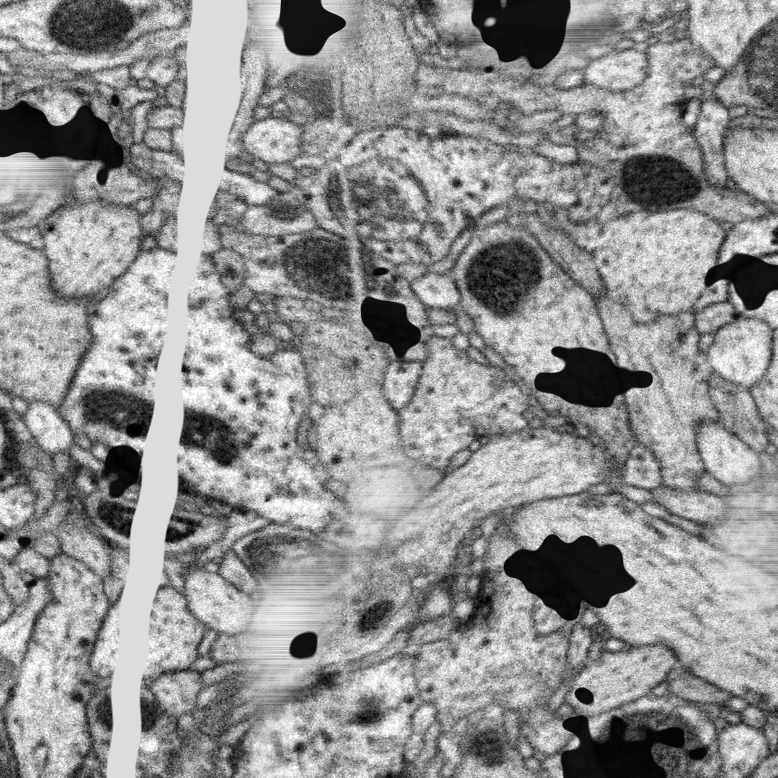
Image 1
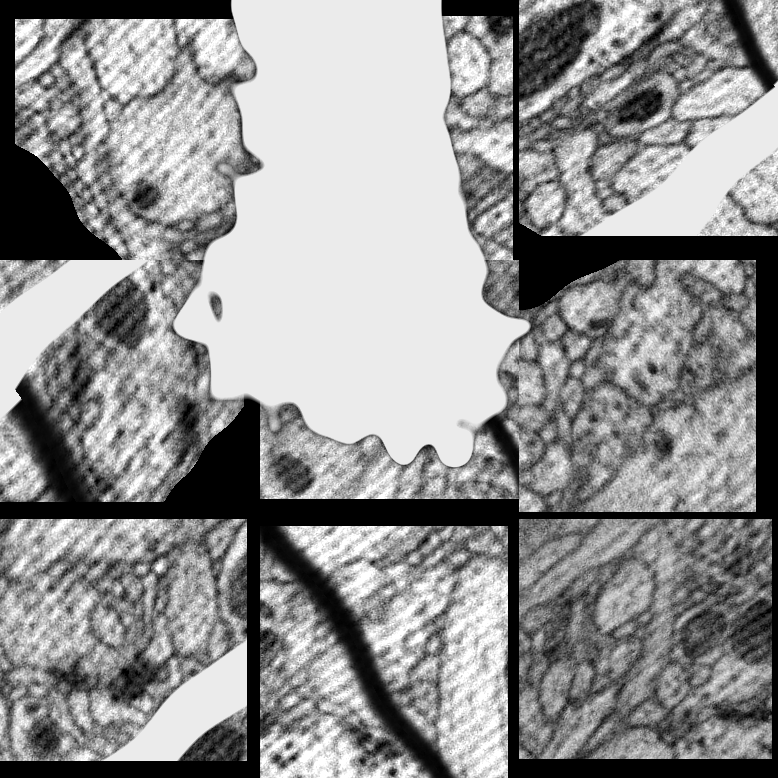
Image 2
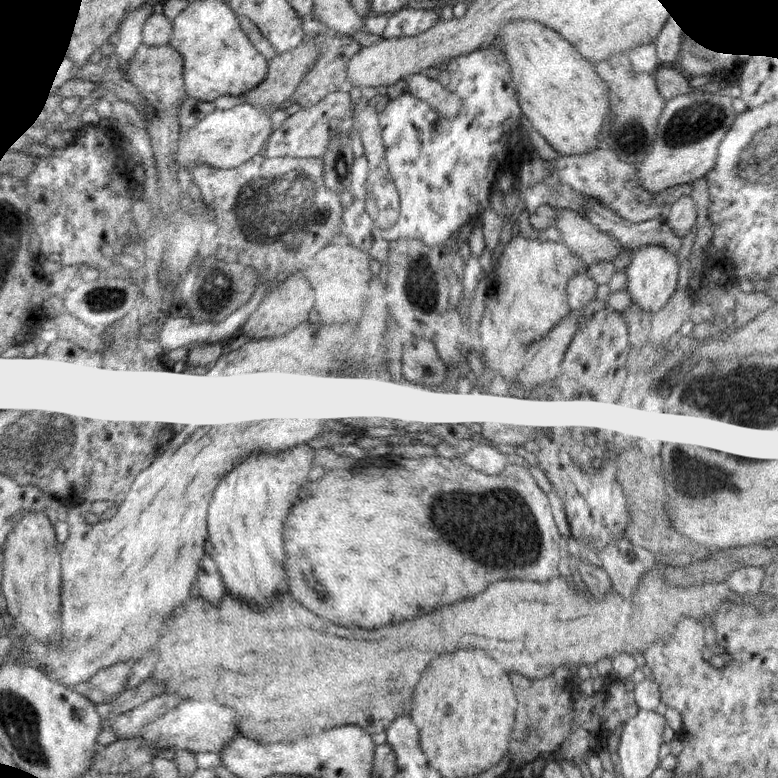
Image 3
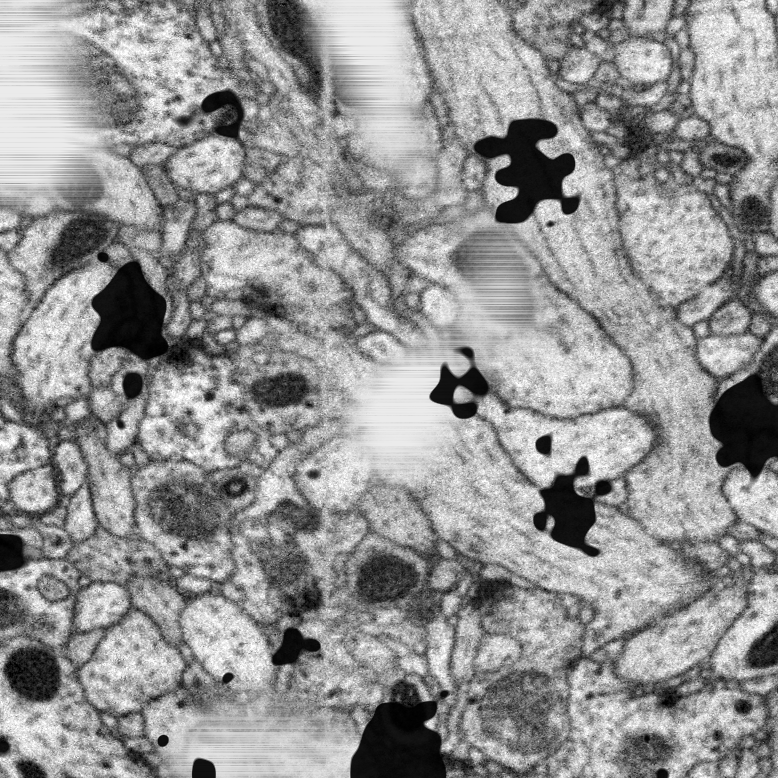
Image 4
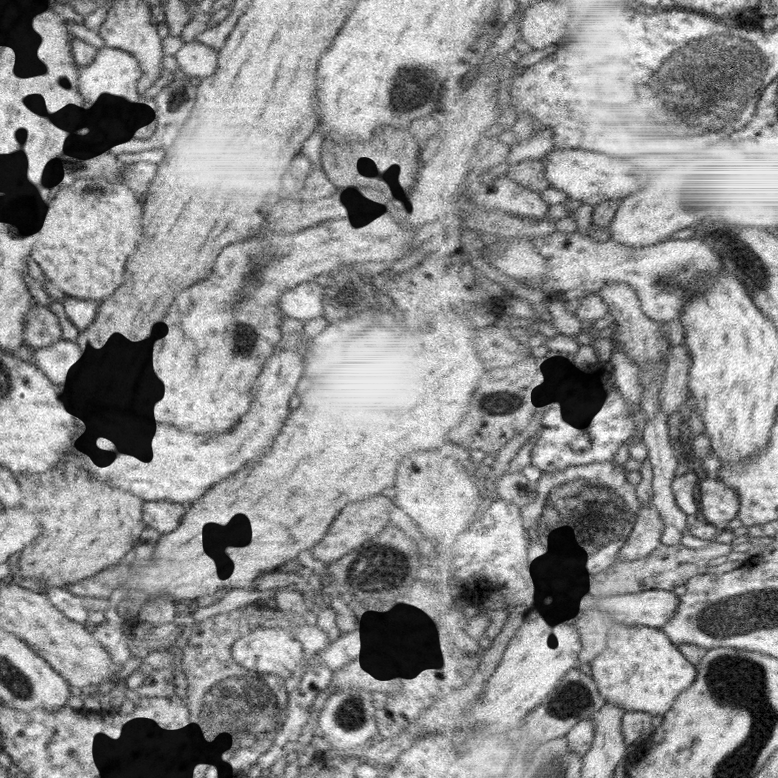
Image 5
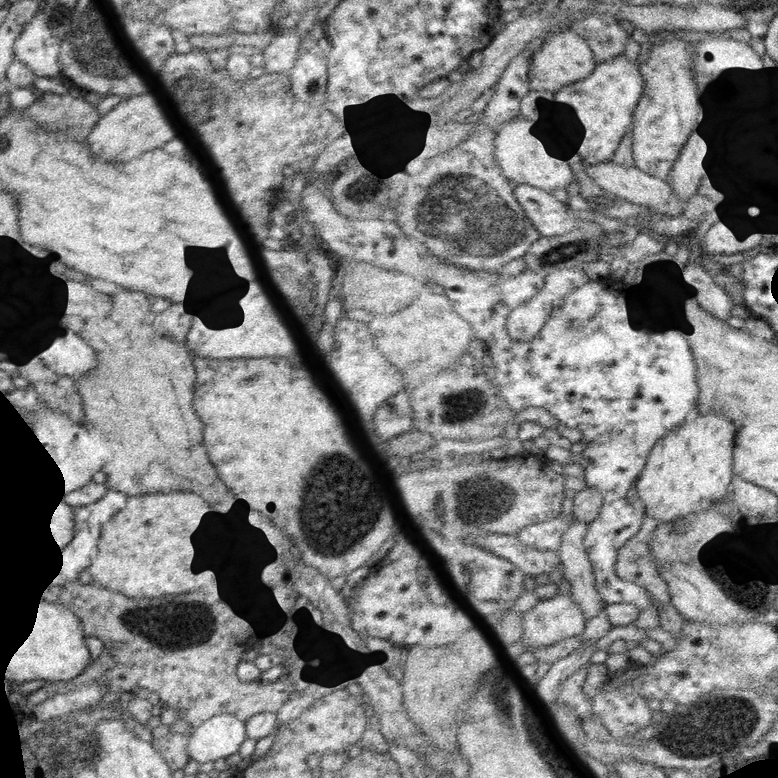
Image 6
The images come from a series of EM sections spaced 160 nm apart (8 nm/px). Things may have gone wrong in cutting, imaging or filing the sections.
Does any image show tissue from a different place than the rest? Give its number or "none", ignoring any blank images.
none

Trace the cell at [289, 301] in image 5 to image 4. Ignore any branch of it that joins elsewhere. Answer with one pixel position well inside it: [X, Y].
[438, 304]

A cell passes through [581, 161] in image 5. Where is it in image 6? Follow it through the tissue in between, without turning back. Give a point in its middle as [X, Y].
[550, 621]

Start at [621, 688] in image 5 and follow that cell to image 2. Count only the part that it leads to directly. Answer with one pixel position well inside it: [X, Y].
[22, 448]

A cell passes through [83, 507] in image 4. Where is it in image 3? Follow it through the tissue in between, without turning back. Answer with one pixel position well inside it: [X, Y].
[334, 9]

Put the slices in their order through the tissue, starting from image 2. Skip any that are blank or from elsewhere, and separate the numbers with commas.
2, 1, 6, 3, 4, 5

